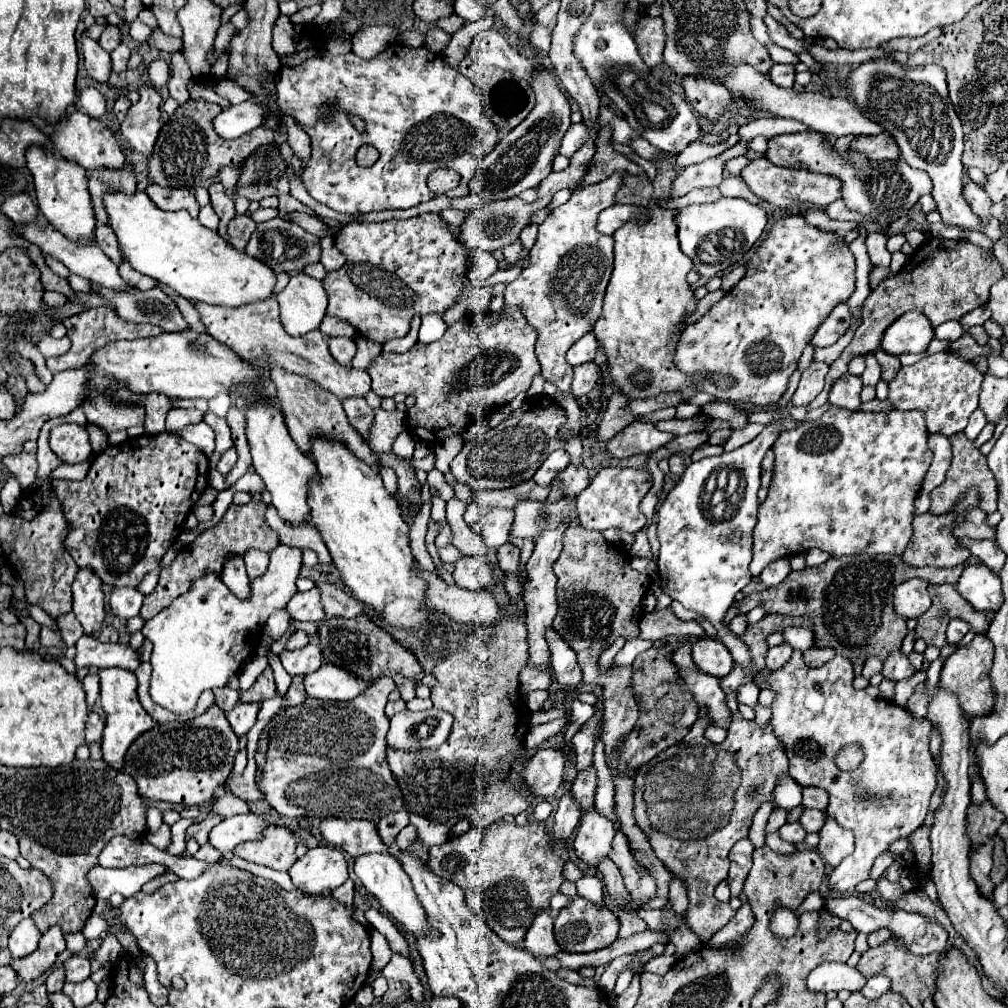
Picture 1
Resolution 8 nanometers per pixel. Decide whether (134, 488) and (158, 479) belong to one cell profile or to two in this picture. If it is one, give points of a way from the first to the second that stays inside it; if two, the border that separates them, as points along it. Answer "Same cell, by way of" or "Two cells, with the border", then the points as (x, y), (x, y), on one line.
Same cell, by way of (145, 474)

